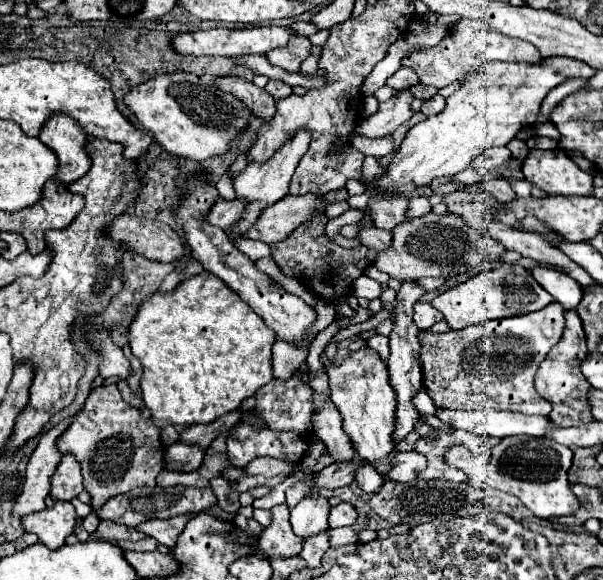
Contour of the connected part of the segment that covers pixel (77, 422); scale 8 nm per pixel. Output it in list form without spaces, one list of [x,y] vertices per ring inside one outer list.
[[[116,384],[98,386],[90,392],[84,408],[74,416],[68,430],[56,440],[56,446],[62,454],[72,454],[82,464],[82,476],[86,480],[86,490],[92,496],[92,510],[98,510],[108,498],[116,494],[124,494],[134,488],[154,488],[156,476],[162,470],[164,446],[160,444],[160,428],[150,418],[146,418],[140,410],[128,406],[122,400]]]

